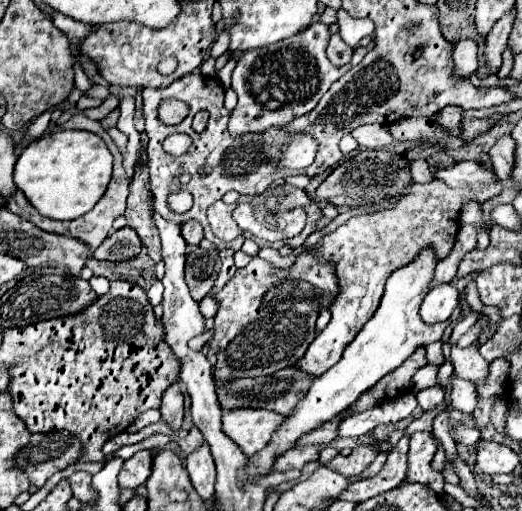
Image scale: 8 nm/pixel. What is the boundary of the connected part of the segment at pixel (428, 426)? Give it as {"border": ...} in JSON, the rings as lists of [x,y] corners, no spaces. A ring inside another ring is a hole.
{"border":[[[446,394],[444,400],[442,400],[442,404],[426,410],[426,412],[422,412],[418,418],[414,418],[414,420],[406,426],[404,436],[412,436],[414,432],[432,432],[432,420],[434,420],[442,410],[446,410],[448,404],[450,404],[450,396]]]}

